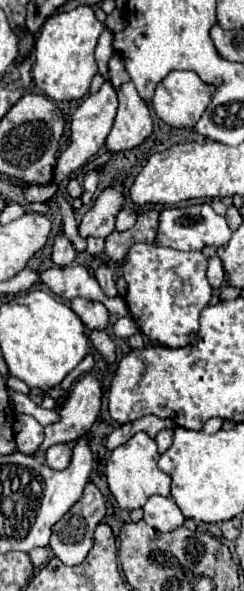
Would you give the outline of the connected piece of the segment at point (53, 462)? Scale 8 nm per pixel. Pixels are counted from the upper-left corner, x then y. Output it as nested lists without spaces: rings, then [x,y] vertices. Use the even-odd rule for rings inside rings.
[[[62,443],[62,445],[52,445],[46,453],[44,453],[44,459],[46,459],[46,465],[50,469],[66,469],[68,463],[70,463],[70,457],[72,457],[72,447]]]

